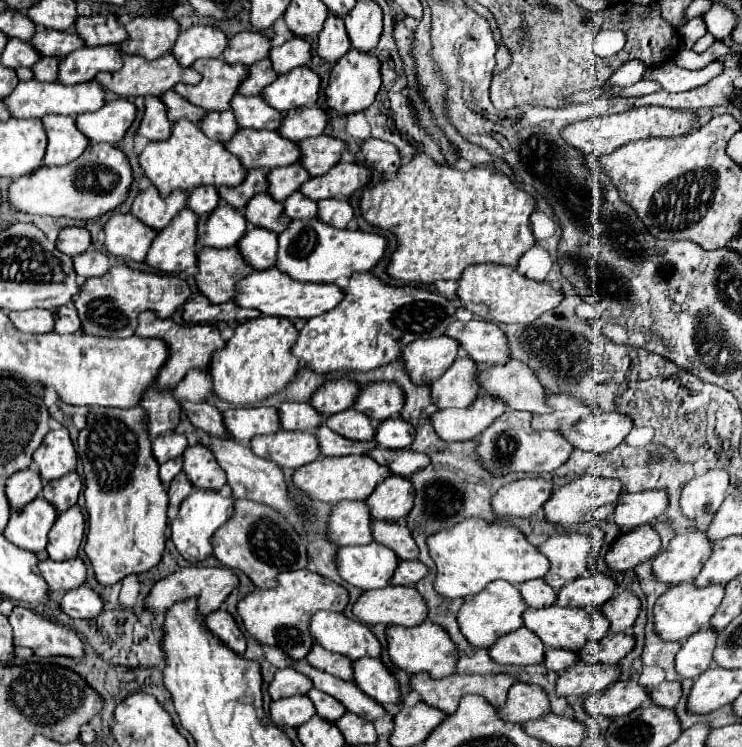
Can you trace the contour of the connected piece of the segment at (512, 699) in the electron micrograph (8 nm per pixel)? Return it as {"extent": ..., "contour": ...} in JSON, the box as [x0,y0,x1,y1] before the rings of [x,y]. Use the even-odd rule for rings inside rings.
{"extent":[498,682,548,724],"contour":[[[518,682],[508,690],[508,700],[498,708],[498,716],[508,722],[524,724],[548,714],[548,708],[548,696],[540,686]]]}

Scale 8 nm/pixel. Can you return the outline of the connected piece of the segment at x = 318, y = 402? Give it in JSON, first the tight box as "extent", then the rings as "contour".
{"extent":[310,378,358,416],"contour":[[[348,378],[330,380],[322,384],[310,398],[310,404],[324,416],[338,414],[352,406],[352,396],[356,396],[358,388]]]}

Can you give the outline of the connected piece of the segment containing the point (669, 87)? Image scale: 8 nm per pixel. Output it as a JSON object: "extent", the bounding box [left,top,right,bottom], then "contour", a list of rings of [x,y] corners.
{"extent":[642,62,722,92],"contour":[[[664,62],[660,66],[650,66],[646,68],[642,80],[654,80],[658,82],[666,92],[684,92],[684,90],[694,90],[706,82],[710,82],[712,78],[716,78],[722,72],[722,64],[720,62],[710,62],[706,68],[702,70],[684,70],[680,66],[676,66],[674,62]]]}

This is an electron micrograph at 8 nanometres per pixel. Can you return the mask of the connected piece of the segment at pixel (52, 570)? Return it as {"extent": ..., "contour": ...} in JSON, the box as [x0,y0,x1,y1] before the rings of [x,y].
{"extent":[38,558,86,592],"contour":[[[48,558],[38,562],[38,570],[46,580],[50,592],[68,592],[70,588],[82,586],[86,580],[86,566],[80,558],[64,562],[54,562]]]}

